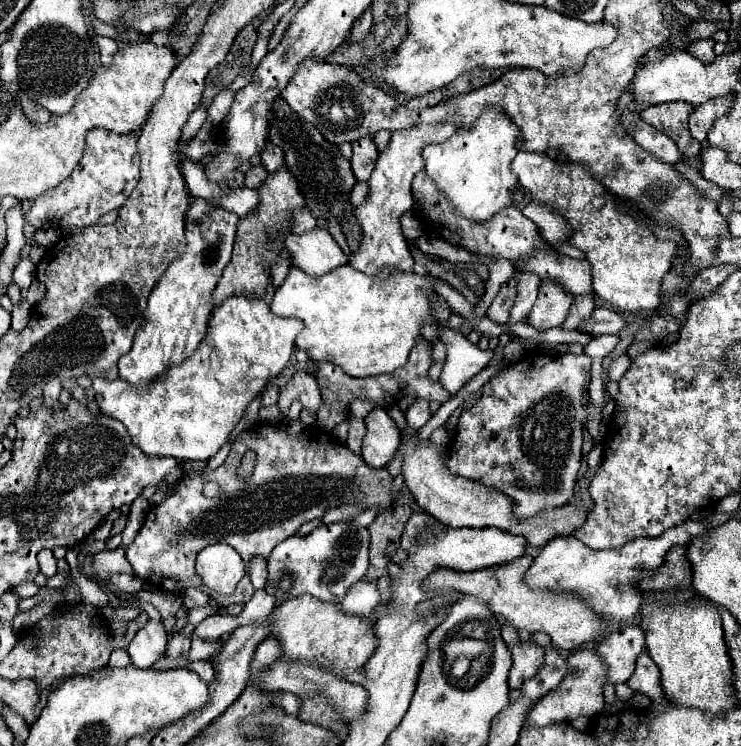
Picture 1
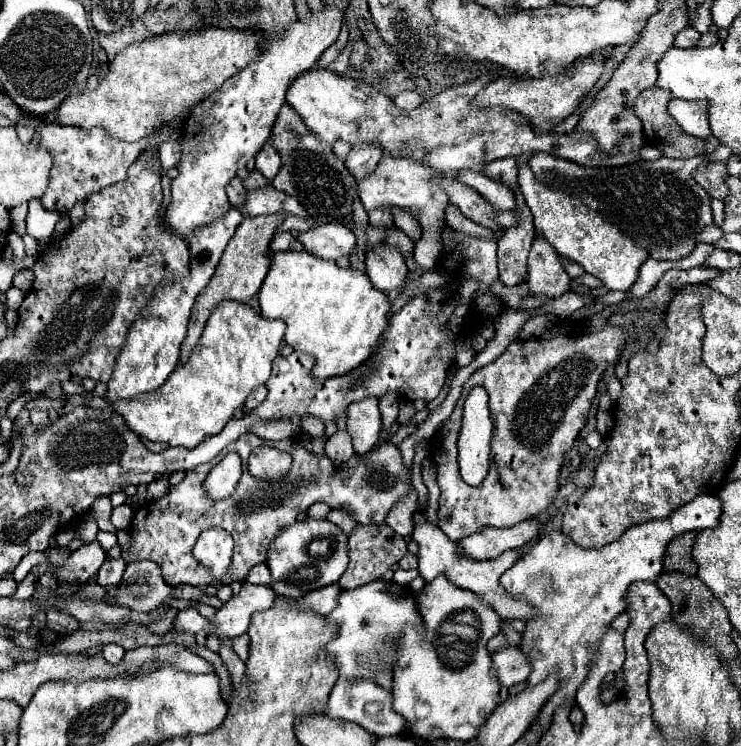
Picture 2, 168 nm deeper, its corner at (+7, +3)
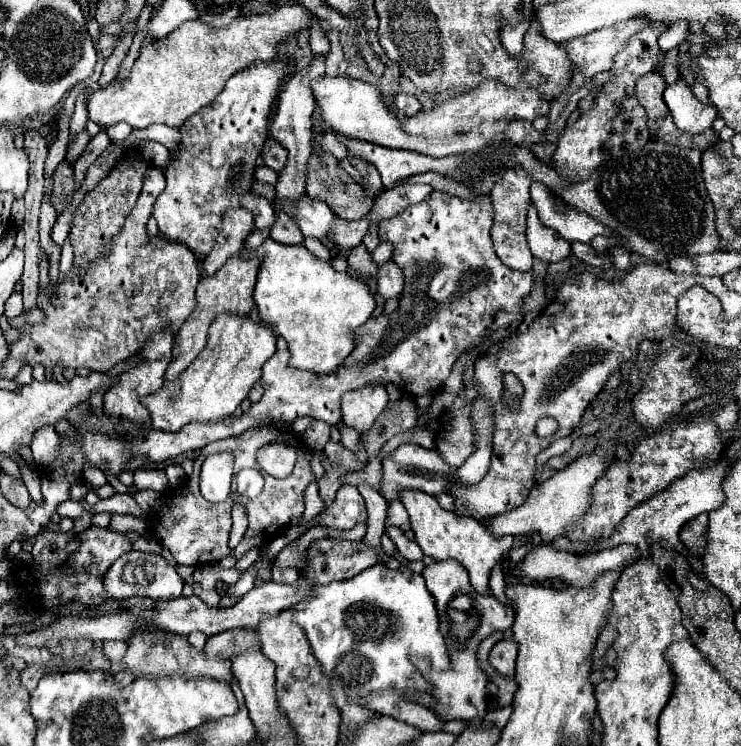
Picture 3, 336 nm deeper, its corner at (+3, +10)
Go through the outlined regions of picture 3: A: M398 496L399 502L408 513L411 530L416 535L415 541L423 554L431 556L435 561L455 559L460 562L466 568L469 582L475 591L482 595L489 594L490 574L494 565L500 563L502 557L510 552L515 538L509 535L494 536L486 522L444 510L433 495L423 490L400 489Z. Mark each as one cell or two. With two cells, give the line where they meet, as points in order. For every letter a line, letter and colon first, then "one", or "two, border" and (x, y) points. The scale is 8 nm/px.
A: one

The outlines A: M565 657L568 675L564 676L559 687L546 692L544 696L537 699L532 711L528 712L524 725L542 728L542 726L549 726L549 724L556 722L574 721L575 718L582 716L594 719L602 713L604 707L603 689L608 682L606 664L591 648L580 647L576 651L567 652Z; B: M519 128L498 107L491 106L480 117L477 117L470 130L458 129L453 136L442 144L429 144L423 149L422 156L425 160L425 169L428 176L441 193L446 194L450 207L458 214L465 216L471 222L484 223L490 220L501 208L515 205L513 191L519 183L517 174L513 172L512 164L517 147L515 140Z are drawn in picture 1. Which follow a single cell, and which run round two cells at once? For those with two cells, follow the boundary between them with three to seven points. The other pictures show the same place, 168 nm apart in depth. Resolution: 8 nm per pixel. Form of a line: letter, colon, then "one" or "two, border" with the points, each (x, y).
A: one
B: one

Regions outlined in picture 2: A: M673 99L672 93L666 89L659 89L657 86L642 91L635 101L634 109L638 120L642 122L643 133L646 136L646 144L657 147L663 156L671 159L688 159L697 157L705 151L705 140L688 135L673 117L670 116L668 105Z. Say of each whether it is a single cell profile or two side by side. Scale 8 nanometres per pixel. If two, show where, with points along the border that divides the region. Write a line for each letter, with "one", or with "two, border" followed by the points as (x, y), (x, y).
A: one

